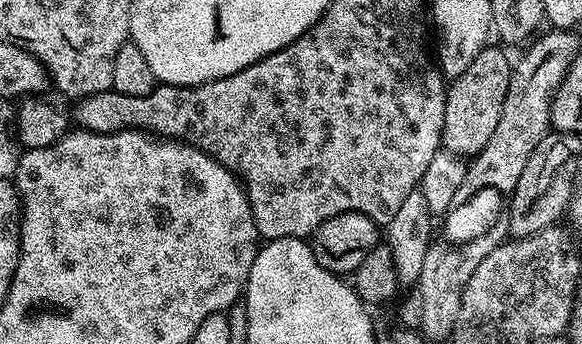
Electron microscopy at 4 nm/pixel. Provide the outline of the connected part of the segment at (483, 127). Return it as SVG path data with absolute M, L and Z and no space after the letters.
M502 47L499 48L482 48L477 58L469 62L465 74L450 81L445 102L442 147L455 156L473 158L485 150L485 142L493 138L493 130L497 130L497 122L501 122L501 106L505 106L505 94L509 94L513 60L502 52Z

